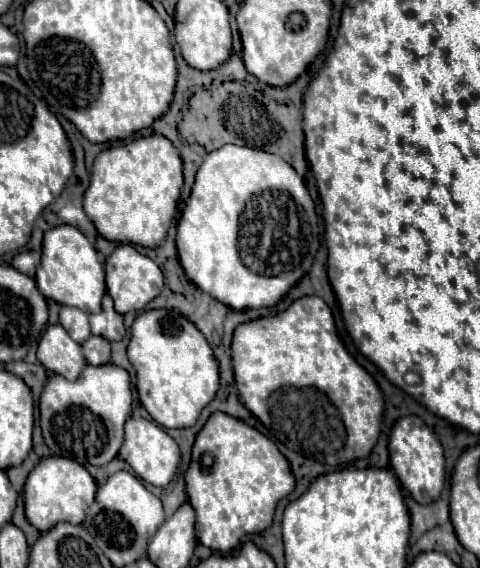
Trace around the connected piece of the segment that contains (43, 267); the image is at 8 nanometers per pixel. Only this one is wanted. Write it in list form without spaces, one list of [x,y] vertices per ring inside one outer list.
[[[60,225],[44,233],[42,263],[36,269],[36,285],[46,299],[54,299],[60,305],[80,307],[82,311],[100,311],[100,301],[106,293],[104,267],[98,261],[94,245],[72,225]]]

